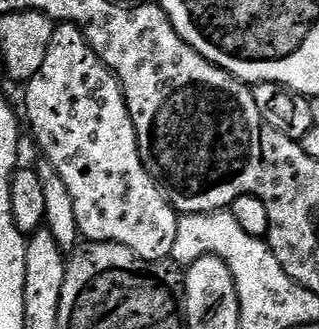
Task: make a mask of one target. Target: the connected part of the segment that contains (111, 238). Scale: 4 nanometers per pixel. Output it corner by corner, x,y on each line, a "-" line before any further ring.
59,22
55,26
52,41
48,45
48,57
44,57
44,65
40,65
40,73
36,73
36,77
32,77
30,82
25,84
24,91
26,91
26,119
30,122
30,131
34,134
39,149
46,154
43,155
45,162
54,166
56,173
60,173
64,185
68,185
68,193
72,193
72,205
76,209
76,225
81,238
91,243
119,243
128,249
132,249
141,259
146,259
149,263
169,260
172,245
176,245
179,212
175,211
174,204
164,194
159,180
155,178
151,168
140,157
138,134
134,128
134,122
130,116
122,86
118,84
114,72
104,65
101,57
88,45
88,41
80,33
80,29
75,23

